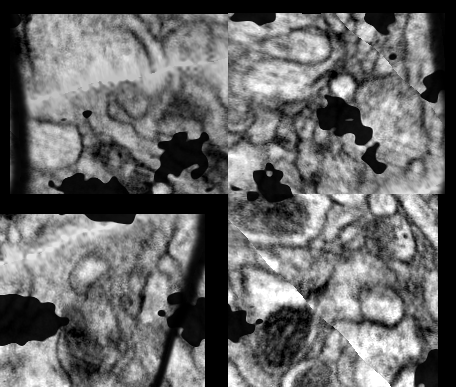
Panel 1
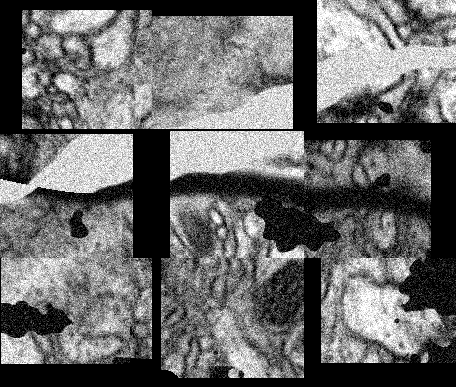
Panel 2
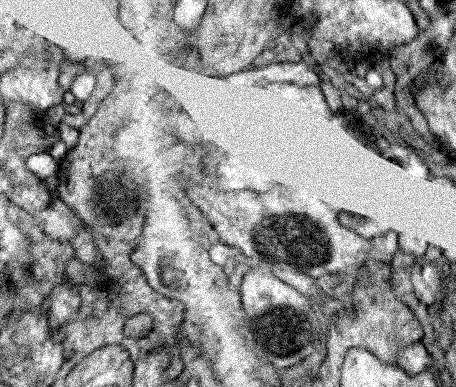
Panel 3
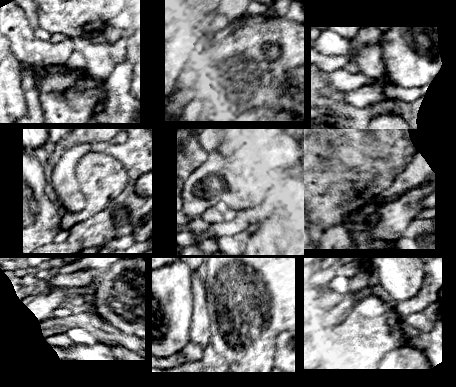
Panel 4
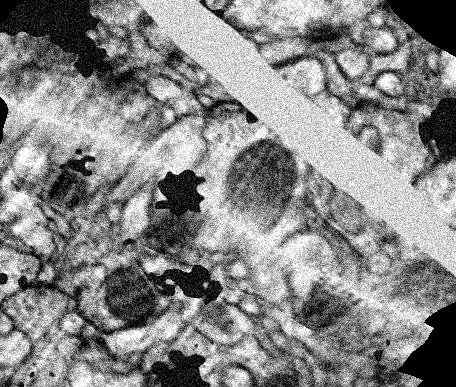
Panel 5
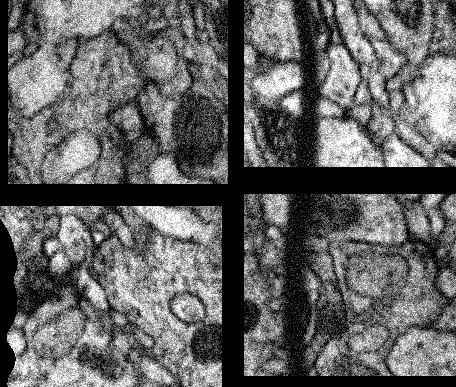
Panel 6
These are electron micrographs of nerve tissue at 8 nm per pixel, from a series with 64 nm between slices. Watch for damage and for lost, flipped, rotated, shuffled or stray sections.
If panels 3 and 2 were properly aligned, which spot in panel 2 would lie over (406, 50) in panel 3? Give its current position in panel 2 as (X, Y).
(390, 95)

